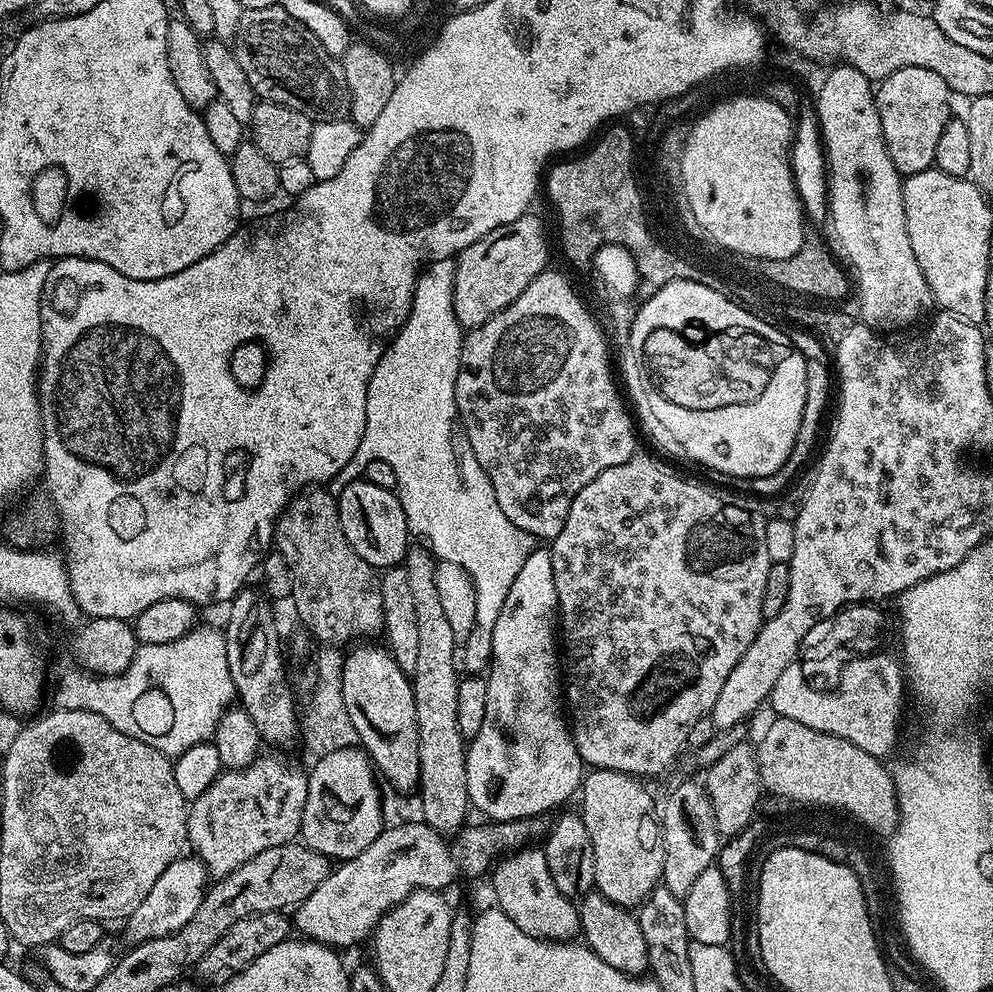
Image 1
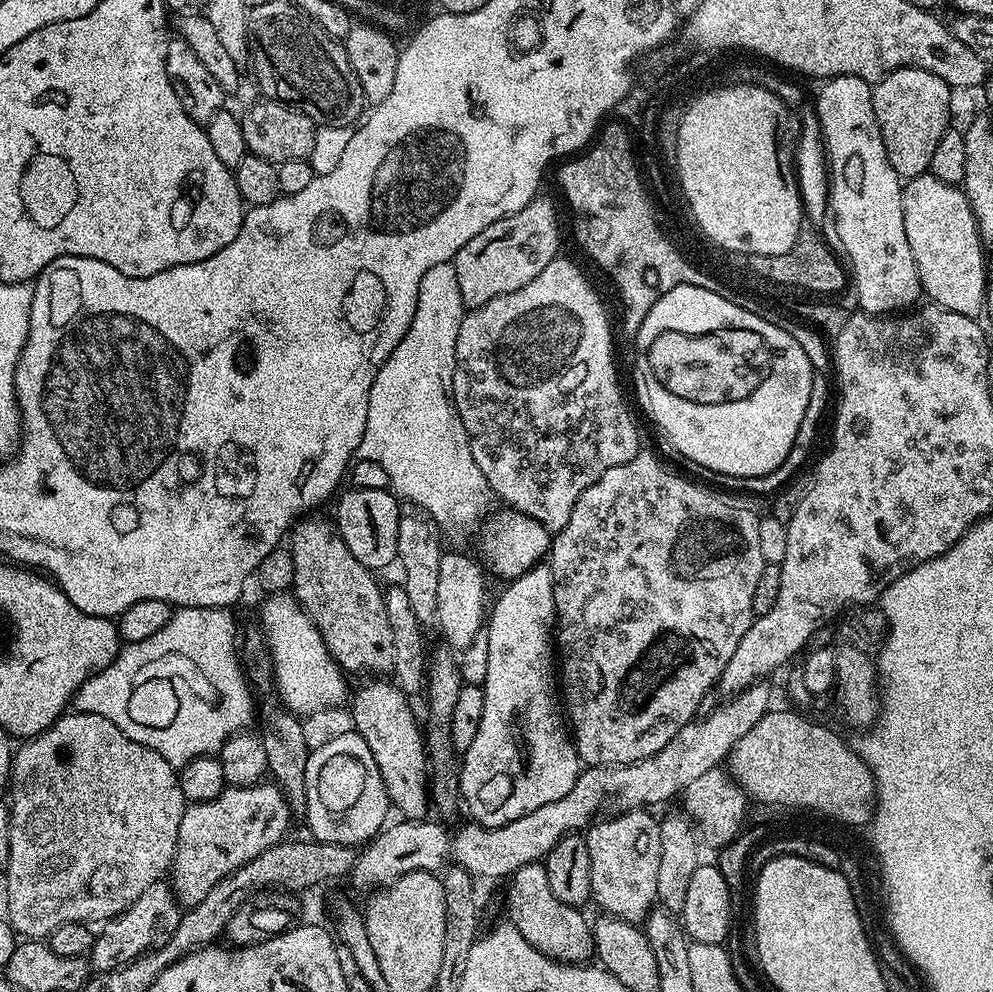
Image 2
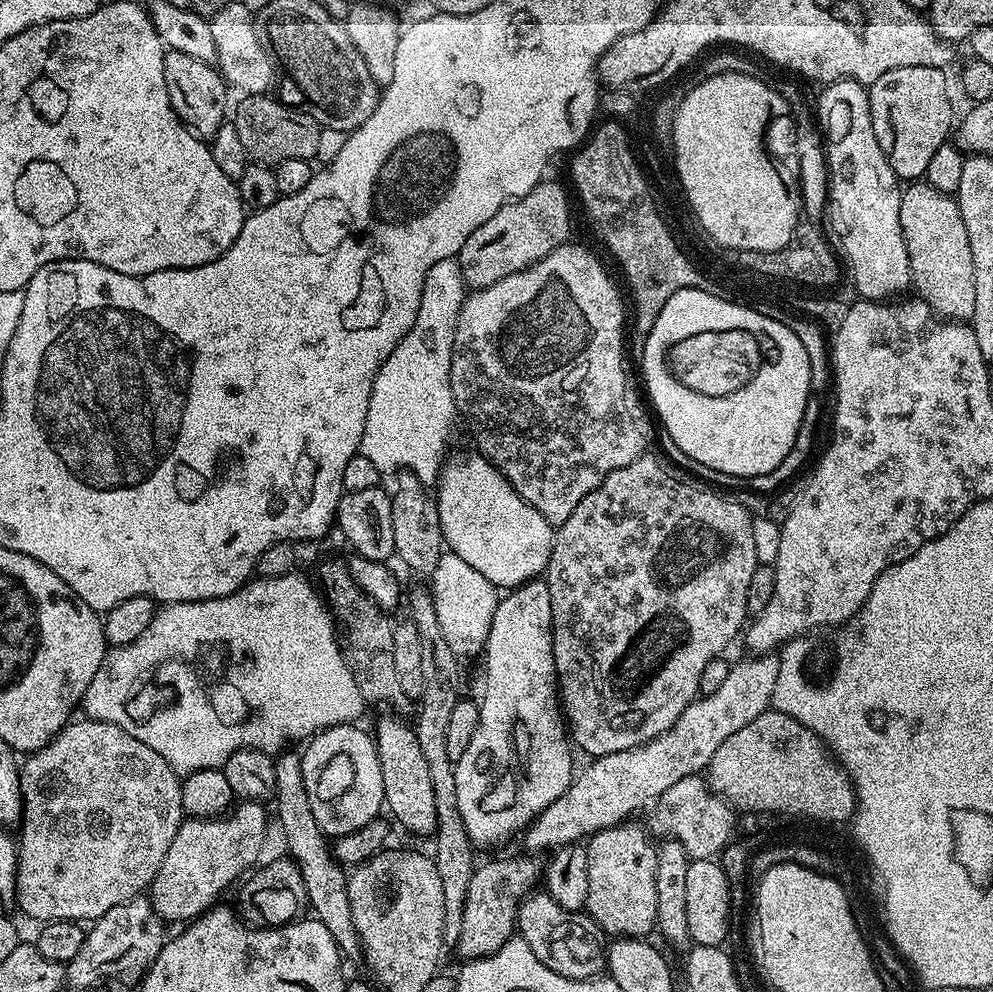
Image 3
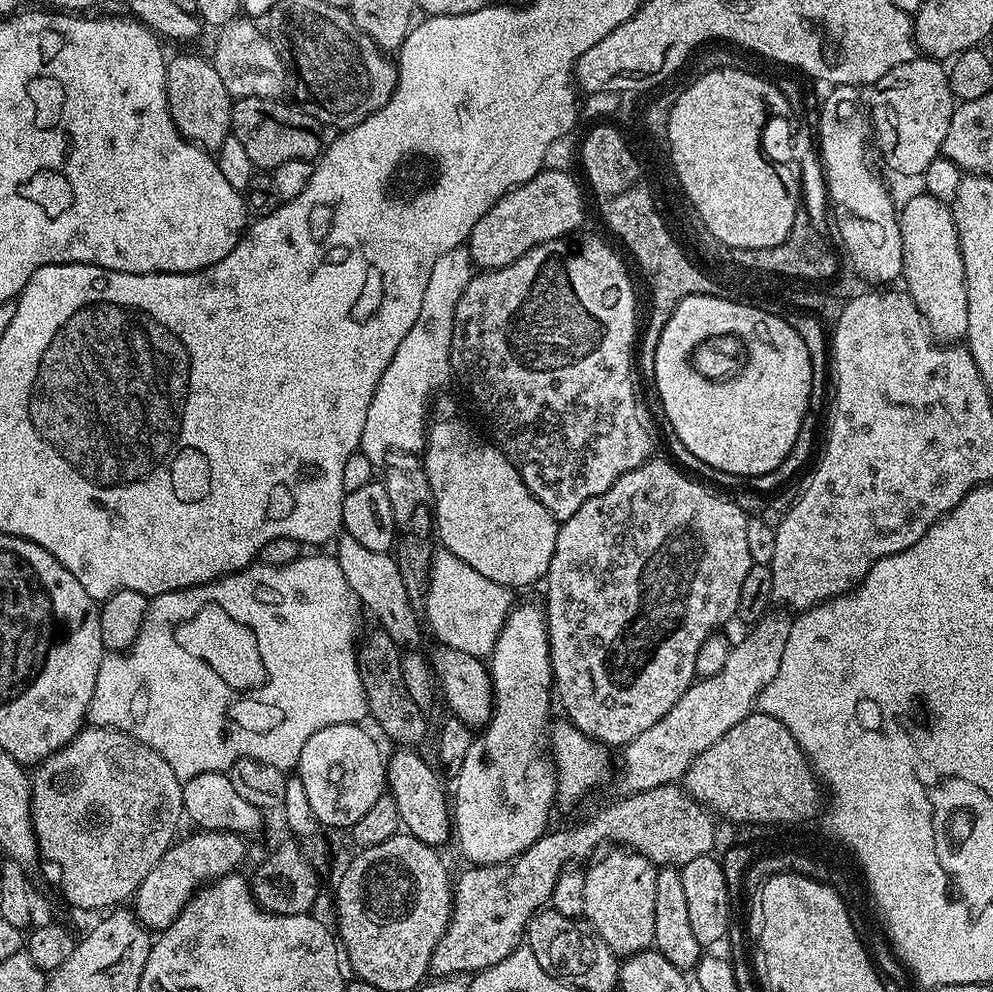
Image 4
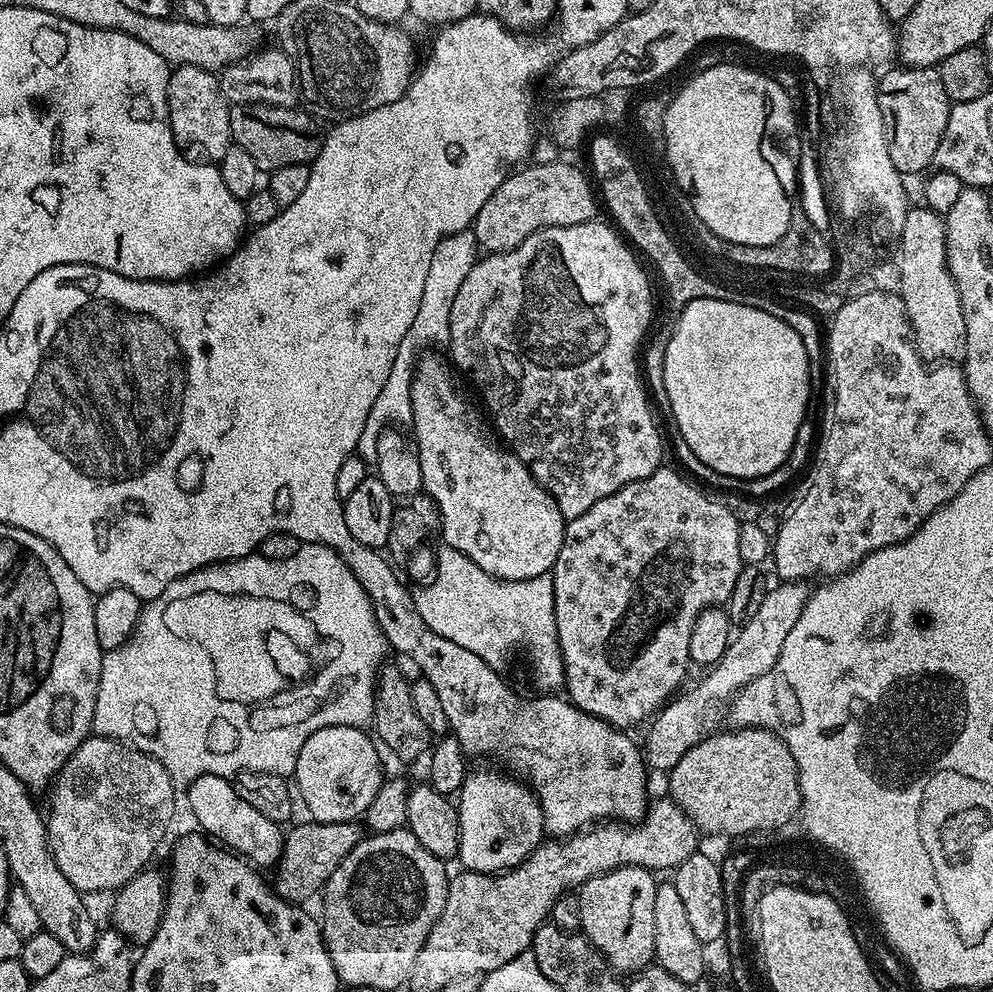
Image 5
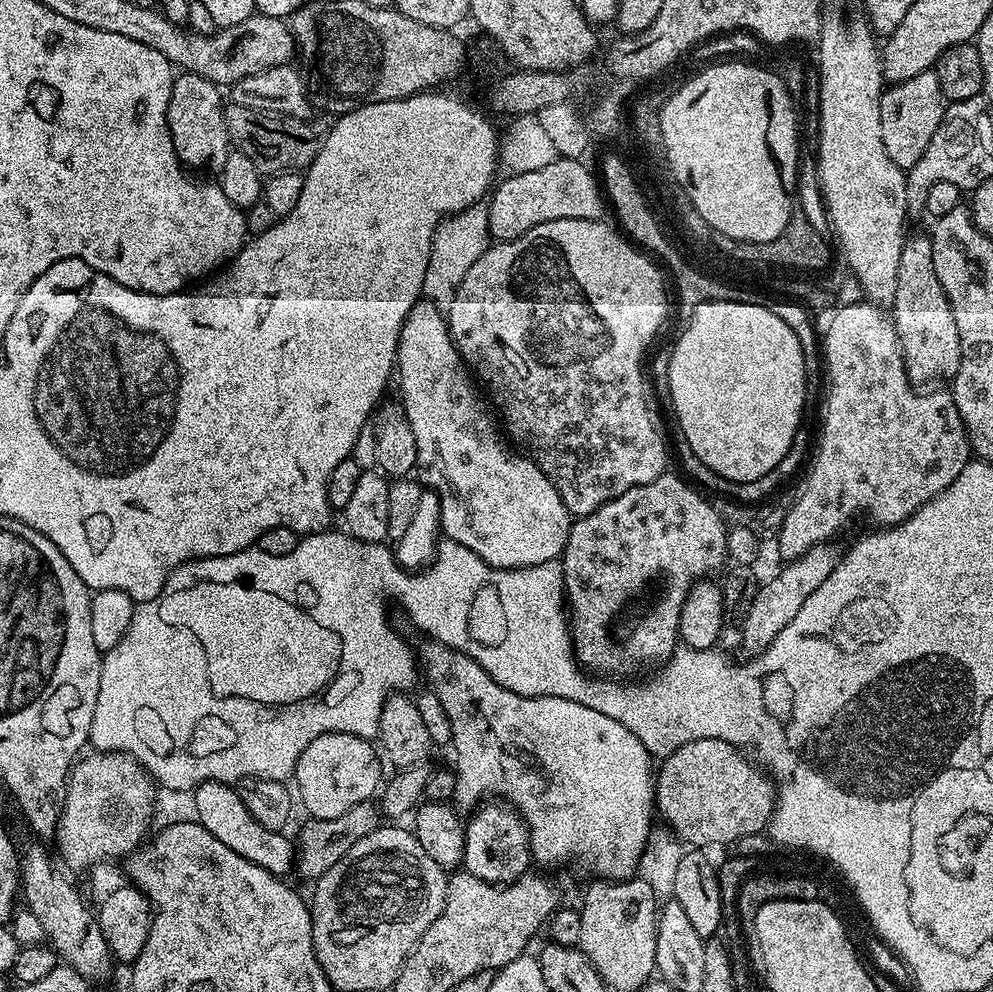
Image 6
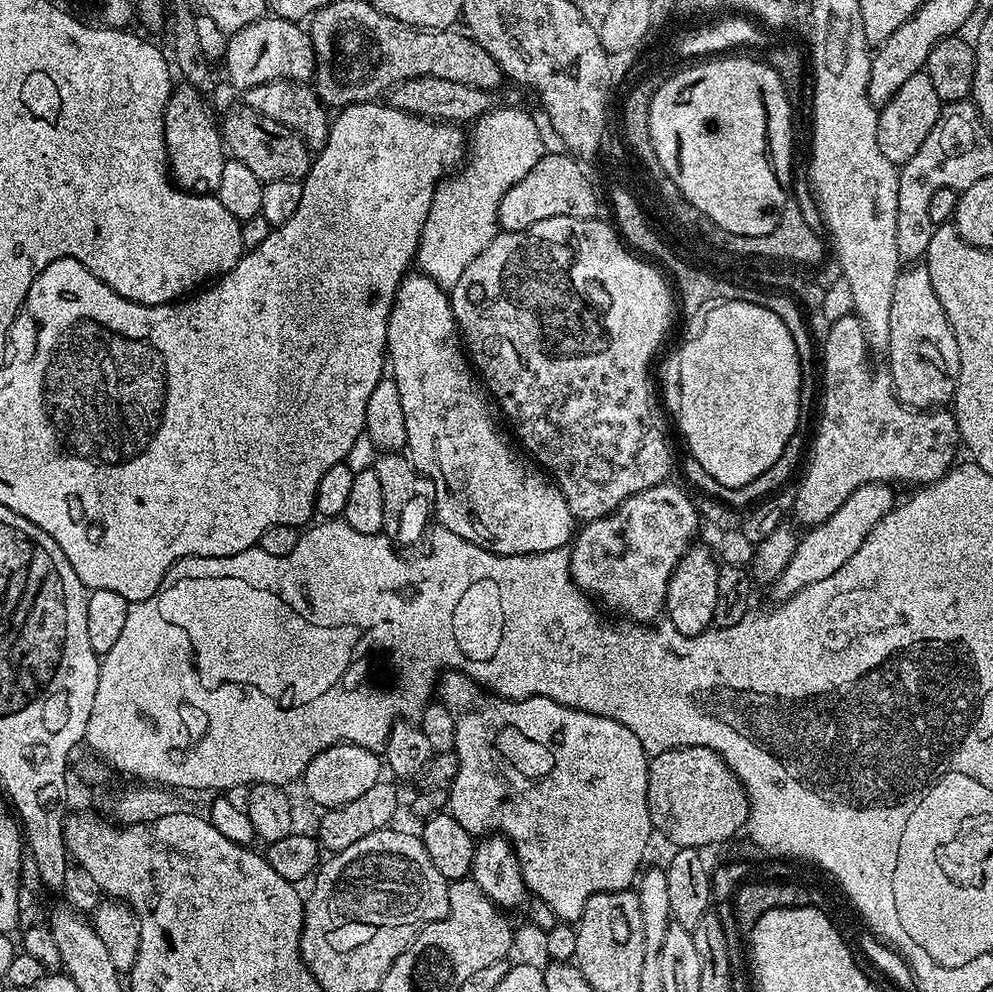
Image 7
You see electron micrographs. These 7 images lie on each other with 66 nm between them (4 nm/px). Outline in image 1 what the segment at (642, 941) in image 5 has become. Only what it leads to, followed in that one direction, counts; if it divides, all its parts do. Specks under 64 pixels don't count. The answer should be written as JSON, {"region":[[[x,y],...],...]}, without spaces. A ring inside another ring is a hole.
{"region":[[[594,768],[585,775],[578,796],[578,815],[590,830],[590,846],[594,846],[595,891],[629,910],[639,906],[664,875],[664,829],[657,816],[658,804],[640,784],[627,772]]]}

